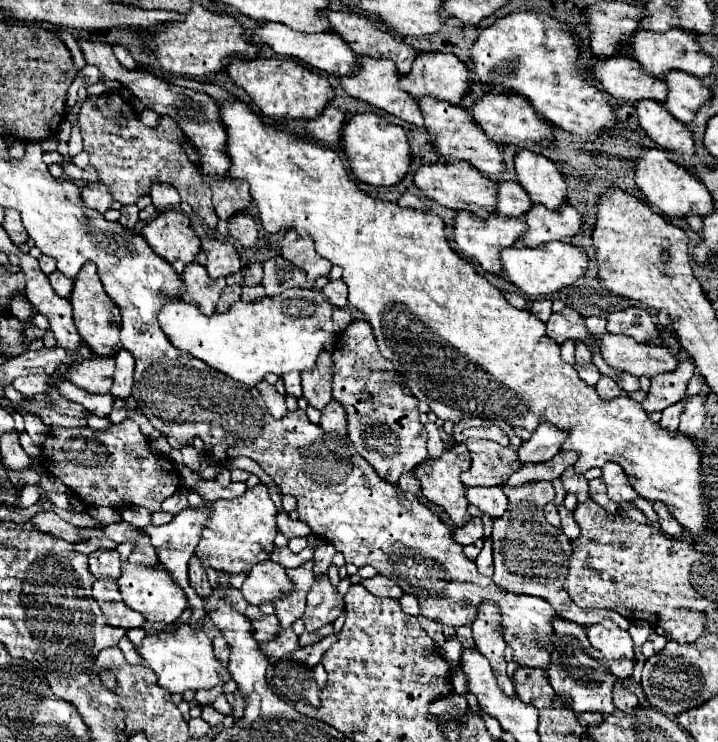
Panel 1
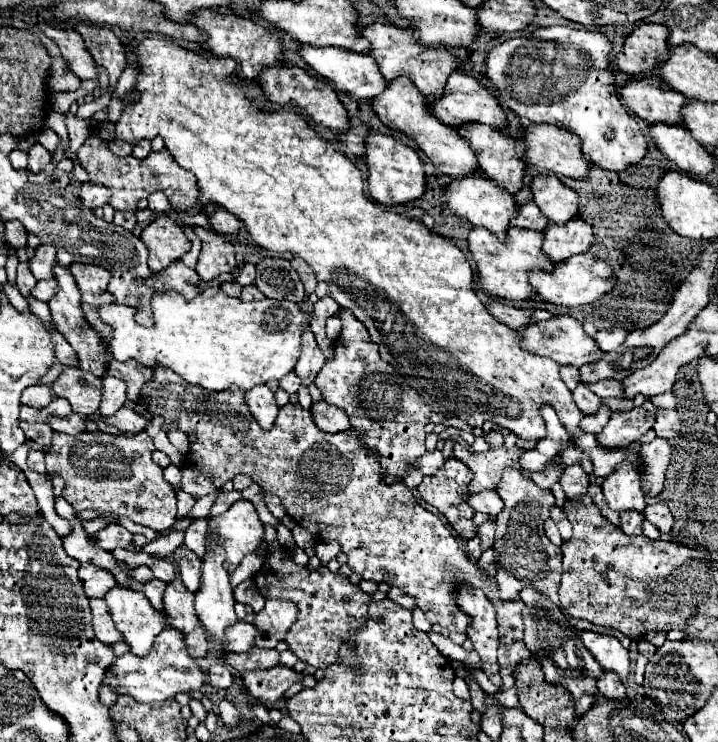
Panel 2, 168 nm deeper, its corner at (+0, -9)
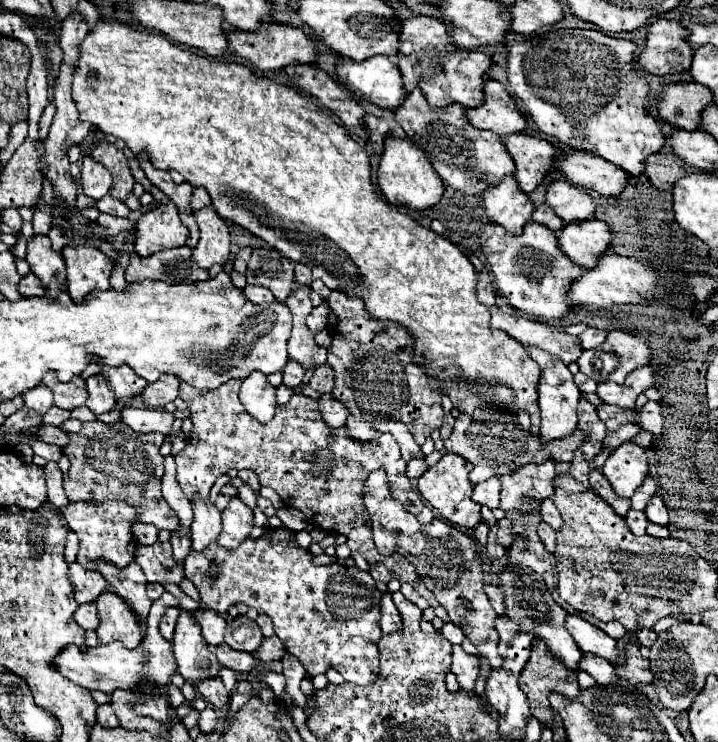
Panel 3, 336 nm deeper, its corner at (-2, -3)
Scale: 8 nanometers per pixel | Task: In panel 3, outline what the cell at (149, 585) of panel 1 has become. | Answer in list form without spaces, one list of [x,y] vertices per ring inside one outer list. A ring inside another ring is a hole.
[[[102,593],[96,599],[98,607],[98,627],[96,635],[100,643],[112,643],[120,641],[128,649],[138,647],[142,633],[140,627],[136,625],[136,615],[130,611],[130,607],[116,595],[116,593]]]

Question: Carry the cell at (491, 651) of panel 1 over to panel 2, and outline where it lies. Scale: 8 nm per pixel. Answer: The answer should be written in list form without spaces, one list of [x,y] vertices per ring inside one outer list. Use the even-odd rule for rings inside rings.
[[[460,587],[458,605],[462,611],[472,615],[472,623],[466,635],[472,639],[476,653],[482,659],[482,669],[496,687],[502,687],[500,665],[496,659],[498,649],[498,629],[496,629],[496,609],[480,589]]]

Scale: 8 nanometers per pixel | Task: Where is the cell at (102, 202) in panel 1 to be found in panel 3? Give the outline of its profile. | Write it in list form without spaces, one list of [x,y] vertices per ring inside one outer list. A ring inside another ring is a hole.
[[[84,155],[80,167],[82,167],[82,173],[80,173],[82,193],[92,199],[104,197],[112,187],[110,171],[106,171],[106,167],[102,167],[102,163],[98,163],[92,155]]]

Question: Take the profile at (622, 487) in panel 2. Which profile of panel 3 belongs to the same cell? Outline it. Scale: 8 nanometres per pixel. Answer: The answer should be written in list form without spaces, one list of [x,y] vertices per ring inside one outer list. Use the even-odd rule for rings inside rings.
[[[632,441],[622,443],[606,459],[602,473],[608,477],[610,485],[620,497],[632,497],[632,493],[644,483],[648,475],[646,451]]]

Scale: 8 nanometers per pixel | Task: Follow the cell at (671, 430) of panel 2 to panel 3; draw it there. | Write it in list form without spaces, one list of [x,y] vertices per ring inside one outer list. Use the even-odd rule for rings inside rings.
[[[648,401],[648,403],[638,411],[636,423],[638,423],[642,429],[654,433],[654,435],[660,435],[660,433],[662,433],[662,415],[660,415],[660,409],[662,409],[660,403]]]

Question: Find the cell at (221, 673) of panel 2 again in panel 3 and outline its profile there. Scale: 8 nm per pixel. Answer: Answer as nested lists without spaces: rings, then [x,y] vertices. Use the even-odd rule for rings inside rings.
[[[220,677],[216,679],[204,679],[196,685],[196,691],[214,707],[214,709],[222,709],[228,701],[228,691],[222,683]]]

